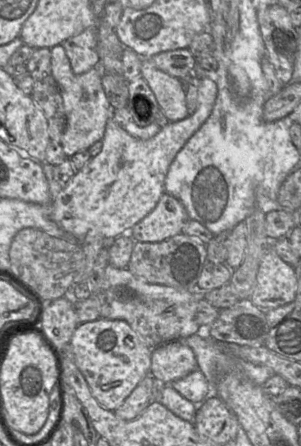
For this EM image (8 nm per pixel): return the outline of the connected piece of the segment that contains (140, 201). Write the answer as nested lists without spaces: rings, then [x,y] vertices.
[[[210,77],[200,78],[197,109],[183,120],[170,122],[148,140],[138,139],[109,119],[102,150],[75,173],[52,201],[51,218],[79,241],[87,234],[115,238],[148,215],[165,192],[165,178],[177,153],[209,118],[218,86]]]

